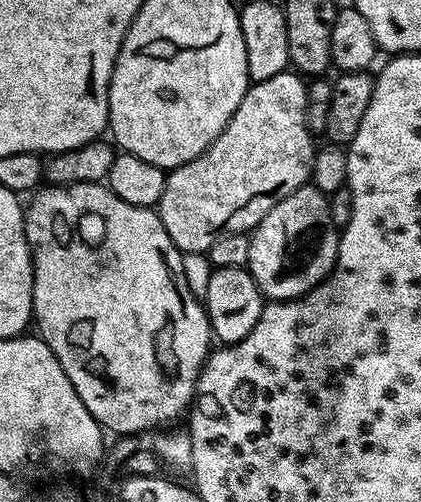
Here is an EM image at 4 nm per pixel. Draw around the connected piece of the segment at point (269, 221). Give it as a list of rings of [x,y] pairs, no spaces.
[[[306,184],[291,192],[291,196],[283,196],[283,200],[279,200],[279,204],[275,204],[275,208],[271,208],[267,216],[263,216],[255,236],[251,237],[248,272],[266,299],[288,302],[291,298],[301,298],[306,292],[317,287],[333,270],[337,262],[338,237],[339,228],[331,220],[329,198],[316,186]]]

